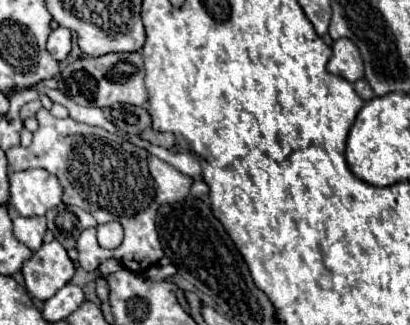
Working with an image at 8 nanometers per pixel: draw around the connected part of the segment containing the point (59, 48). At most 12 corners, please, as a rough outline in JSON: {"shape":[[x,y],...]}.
{"shape":[[65,27],[51,31],[47,51],[65,61],[71,51],[71,31]]}

